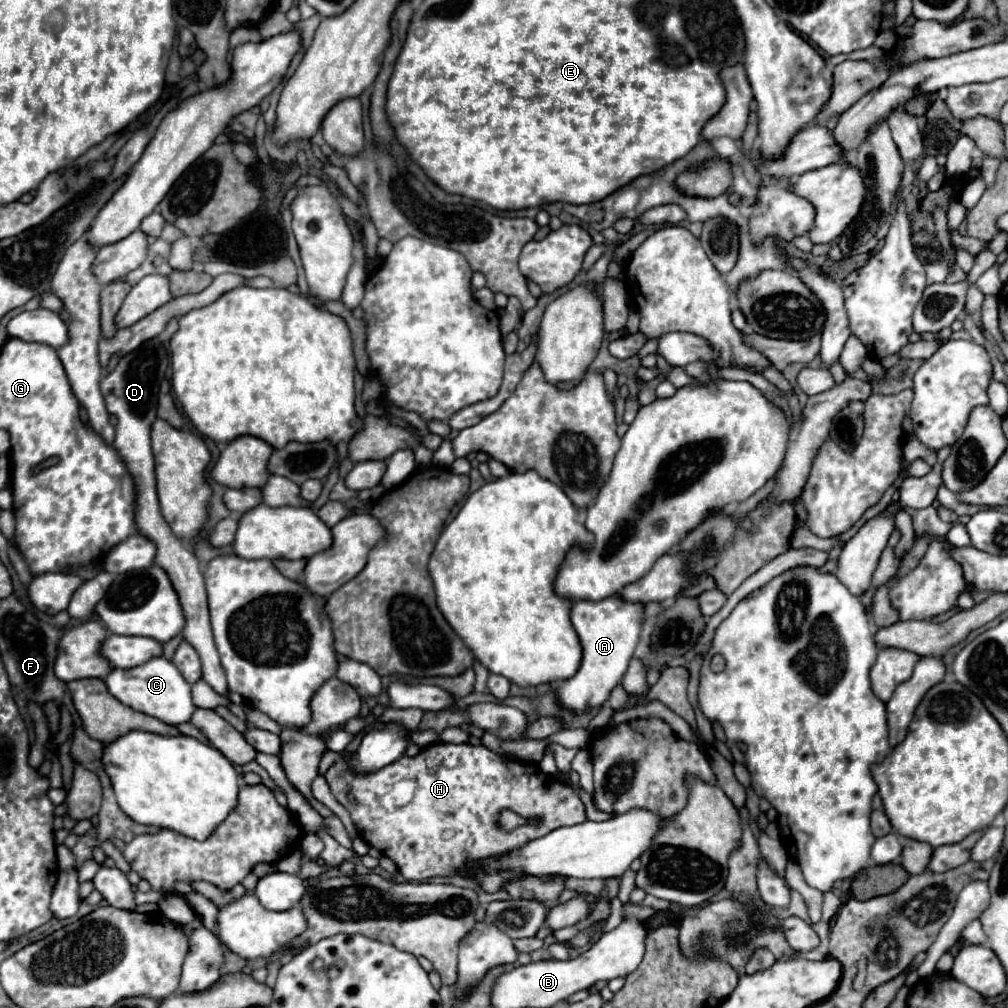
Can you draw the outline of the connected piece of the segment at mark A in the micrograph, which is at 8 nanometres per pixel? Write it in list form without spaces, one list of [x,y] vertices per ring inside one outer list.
[[[616,595],[604,601],[574,601],[570,619],[576,633],[580,633],[582,663],[576,675],[560,681],[556,687],[556,699],[562,709],[584,715],[602,707],[608,701],[612,689],[620,685],[622,677],[626,675],[628,663],[640,639],[642,605],[628,605],[628,601],[620,601]]]

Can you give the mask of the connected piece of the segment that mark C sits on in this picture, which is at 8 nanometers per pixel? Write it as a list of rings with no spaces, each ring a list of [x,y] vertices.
[[[152,657],[150,661],[132,669],[112,669],[108,677],[104,679],[104,683],[108,691],[124,705],[140,713],[146,713],[150,717],[156,717],[168,725],[180,725],[180,723],[190,721],[192,713],[196,711],[190,697],[190,685],[174,667],[174,663],[164,657]]]

